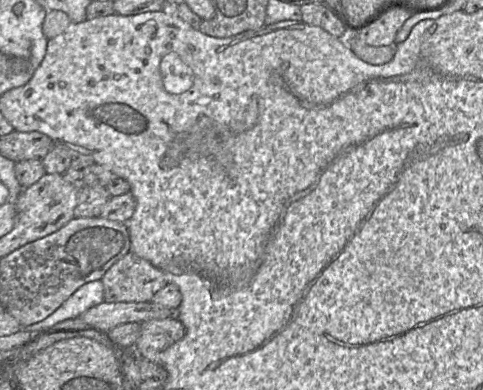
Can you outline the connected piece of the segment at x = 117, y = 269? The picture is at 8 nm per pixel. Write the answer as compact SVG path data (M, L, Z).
M132 251L115 262L101 278L104 302L151 301L168 282L162 270Z

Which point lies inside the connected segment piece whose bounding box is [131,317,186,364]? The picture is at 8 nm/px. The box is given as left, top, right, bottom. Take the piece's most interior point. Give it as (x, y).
(156, 335)

